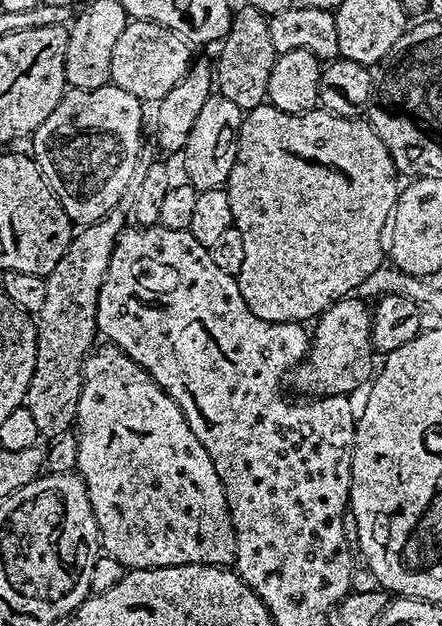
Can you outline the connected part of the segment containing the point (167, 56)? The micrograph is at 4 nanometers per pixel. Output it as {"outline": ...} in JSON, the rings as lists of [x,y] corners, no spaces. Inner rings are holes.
{"outline":[[[131,20],[121,30],[121,38],[113,45],[111,80],[118,88],[124,88],[140,101],[158,102],[169,90],[184,78],[193,63],[192,45],[179,38],[163,40],[165,30],[154,20]]]}

